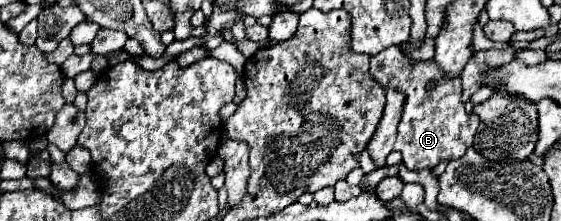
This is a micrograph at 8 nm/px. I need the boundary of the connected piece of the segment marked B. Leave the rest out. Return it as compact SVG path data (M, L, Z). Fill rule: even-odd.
M388 47L380 55L372 57L370 75L384 87L394 87L406 95L402 119L398 125L398 137L394 149L402 153L402 163L408 169L434 169L440 161L452 161L466 153L472 145L478 115L466 113L460 101L462 83L458 77L450 79L434 61L414 61L402 55L398 47Z

